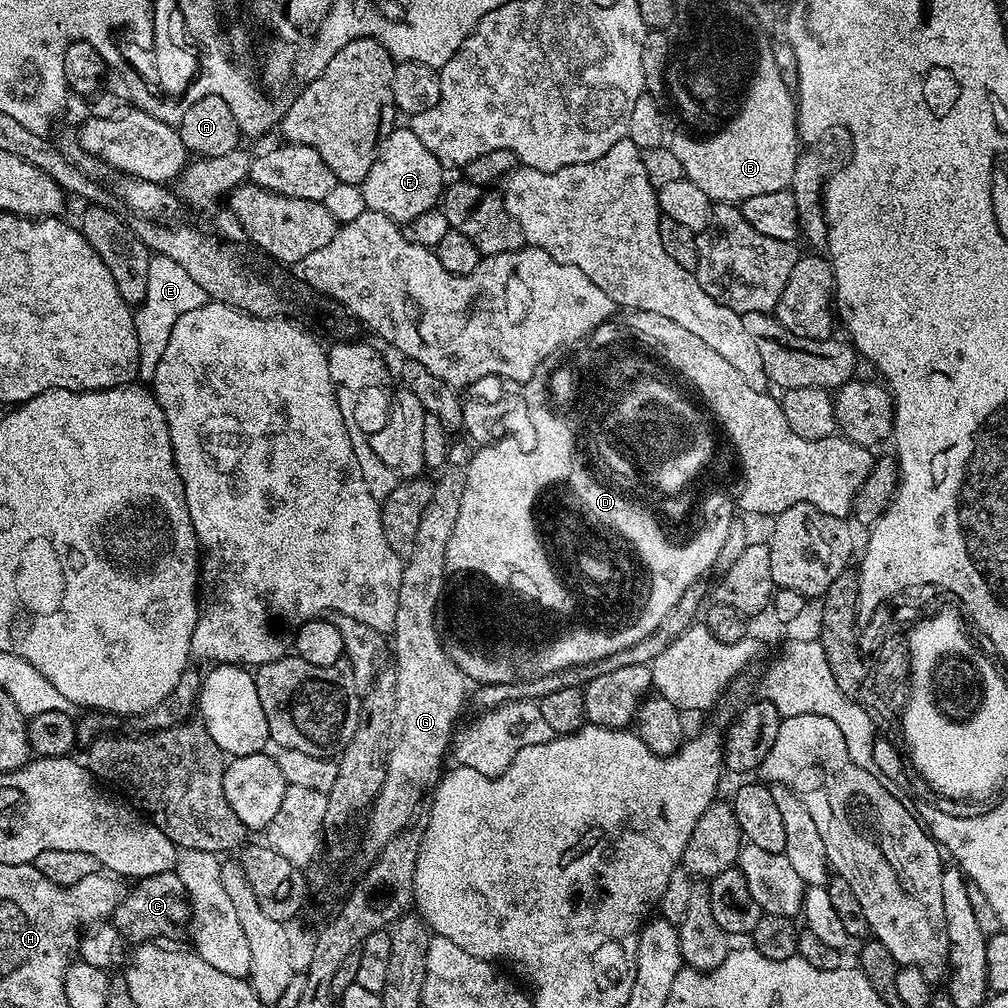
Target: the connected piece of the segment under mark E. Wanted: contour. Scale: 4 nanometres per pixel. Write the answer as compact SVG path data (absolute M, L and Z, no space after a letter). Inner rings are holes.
M153 255L149 267L147 279L146 298L137 307L135 330L138 334L139 350L139 374L138 378L143 383L151 383L154 371L158 368L158 361L166 350L166 343L170 338L170 330L174 322L189 313L190 310L198 309L209 301L202 286L191 278L190 274L183 269L178 262L171 261L165 255Z

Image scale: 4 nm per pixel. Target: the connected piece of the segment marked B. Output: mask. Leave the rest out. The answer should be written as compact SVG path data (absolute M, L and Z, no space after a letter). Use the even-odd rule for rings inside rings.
M761 66L744 116L720 140L708 140L708 144L680 140L671 142L670 147L682 162L687 180L699 186L713 202L739 202L754 198L754 194L783 192L792 183L798 155L794 92L782 82L778 66Z

